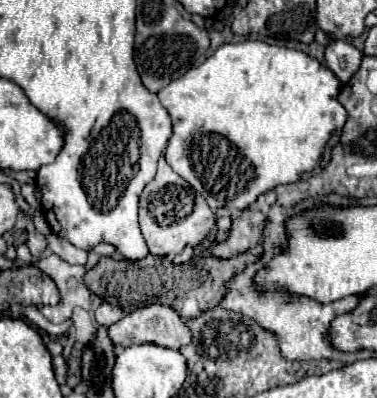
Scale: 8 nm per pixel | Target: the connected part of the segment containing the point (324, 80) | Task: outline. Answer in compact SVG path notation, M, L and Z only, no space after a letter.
M244 40L244 42L236 42L236 44L222 44L202 66L196 66L192 70L188 70L186 74L182 74L178 80L172 80L164 90L158 92L158 98L162 102L162 106L170 112L172 118L172 138L168 140L168 145L164 152L166 162L170 165L176 174L180 174L196 192L200 192L210 208L236 208L236 210L244 210L250 204L256 202L256 198L268 190L274 190L278 184L290 184L300 180L302 174L312 172L324 154L324 148L328 144L328 140L342 132L342 124L346 124L346 108L342 108L342 104L338 104L338 92L340 92L340 80L334 76L334 72L318 62L316 58L300 52L300 50L292 50L286 46L272 46L260 40Z

